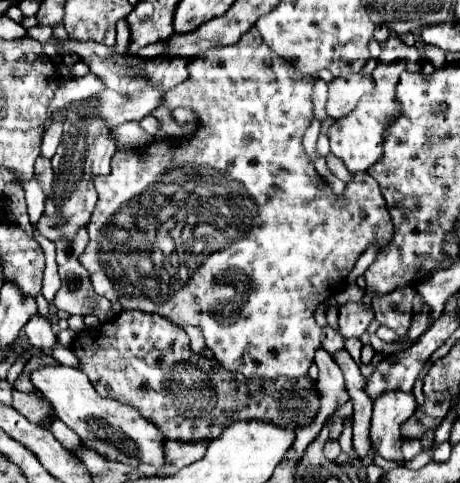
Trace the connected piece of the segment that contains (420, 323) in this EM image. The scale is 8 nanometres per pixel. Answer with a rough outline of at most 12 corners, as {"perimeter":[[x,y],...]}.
{"perimeter":[[429,308],[413,318],[405,340],[417,342],[429,326]]}

